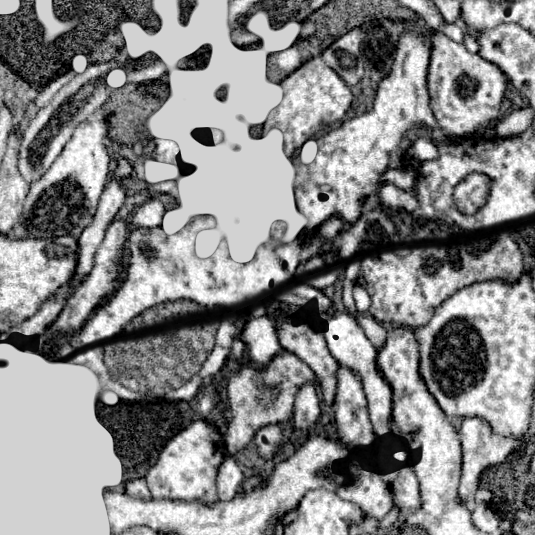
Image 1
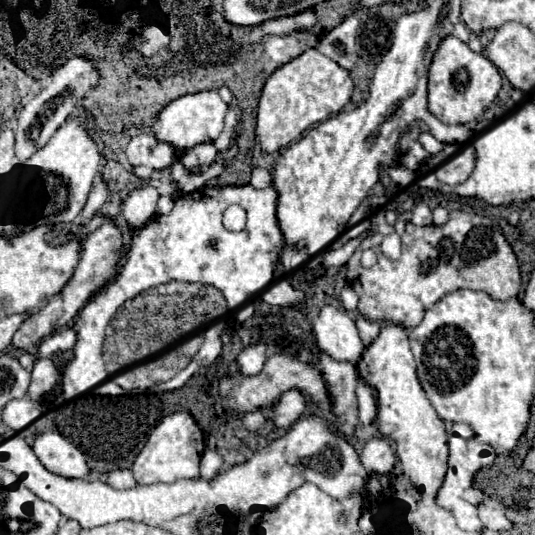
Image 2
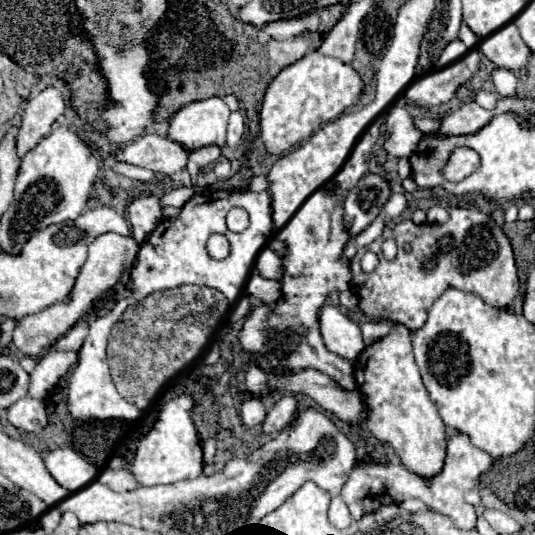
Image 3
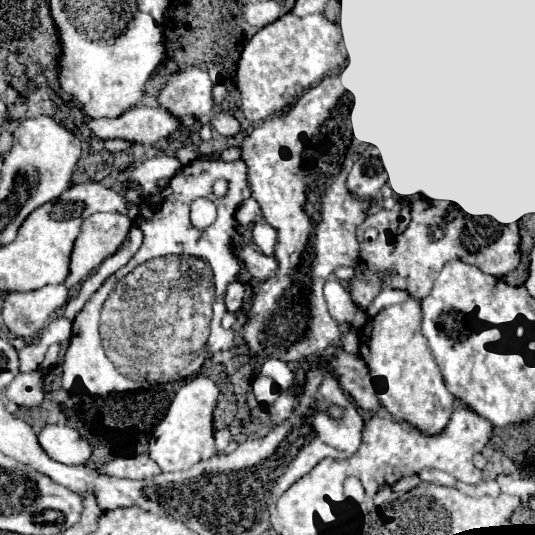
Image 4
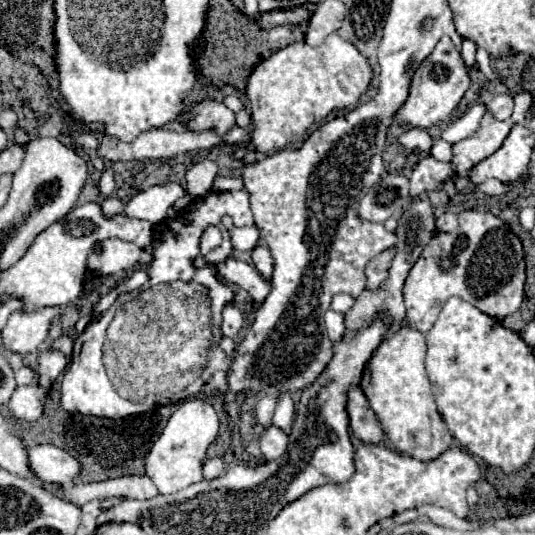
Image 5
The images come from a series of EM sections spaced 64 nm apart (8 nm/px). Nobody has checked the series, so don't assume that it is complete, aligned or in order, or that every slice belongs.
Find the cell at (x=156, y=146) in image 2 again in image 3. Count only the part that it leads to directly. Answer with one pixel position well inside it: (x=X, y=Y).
(x=162, y=154)

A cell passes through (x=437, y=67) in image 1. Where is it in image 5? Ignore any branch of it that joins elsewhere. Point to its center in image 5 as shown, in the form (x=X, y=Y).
(x=443, y=78)

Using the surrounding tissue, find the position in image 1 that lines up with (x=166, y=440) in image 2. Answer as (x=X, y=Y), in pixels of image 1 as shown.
(x=183, y=451)

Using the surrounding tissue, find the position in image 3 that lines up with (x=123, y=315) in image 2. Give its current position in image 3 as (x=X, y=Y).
(x=126, y=316)

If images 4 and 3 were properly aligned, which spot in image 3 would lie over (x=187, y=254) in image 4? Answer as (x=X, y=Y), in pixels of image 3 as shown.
(x=203, y=289)

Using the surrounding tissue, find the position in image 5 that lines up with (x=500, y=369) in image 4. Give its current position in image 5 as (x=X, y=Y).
(x=498, y=407)

